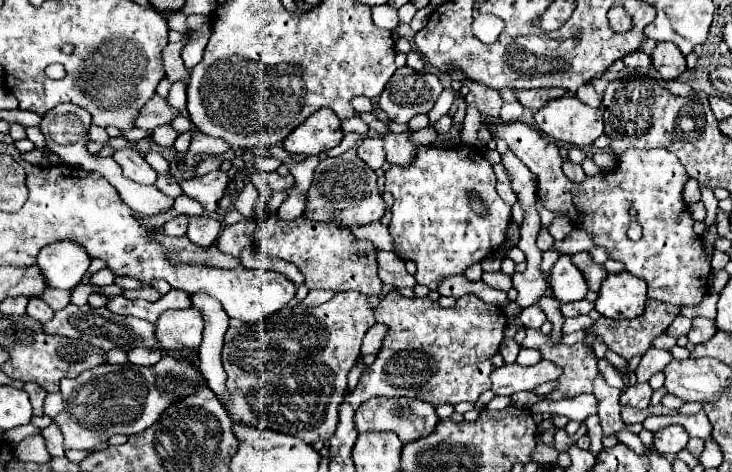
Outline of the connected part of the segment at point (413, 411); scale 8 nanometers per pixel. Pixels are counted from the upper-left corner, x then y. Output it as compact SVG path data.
M399 396L399 398L373 398L373 400L367 400L367 404L361 404L355 412L355 430L357 432L393 430L393 432L397 432L397 436L401 438L403 444L431 434L433 428L437 426L437 422L439 422L439 418L435 414L435 406L431 406L423 400L405 398L405 396Z

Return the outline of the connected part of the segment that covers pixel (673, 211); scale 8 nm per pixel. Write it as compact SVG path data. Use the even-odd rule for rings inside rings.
M489 122L487 130L491 132L493 138L501 138L507 142L509 150L537 176L537 194L543 198L545 206L551 212L565 212L575 226L587 228L597 246L607 248L609 256L613 260L621 260L627 268L627 272L643 278L647 282L647 296L659 302L669 302L677 306L697 306L703 296L707 294L707 278L711 272L711 258L703 250L701 238L695 234L693 236L693 218L687 210L687 204L683 202L683 186L689 180L683 164L679 164L679 158L667 150L627 150L619 156L617 168L593 178L587 178L583 184L571 182L563 170L561 170L561 156L559 148L555 142L551 142L545 134L539 130L523 124L523 122L507 122L507 124L497 124ZM629 208L637 210L637 222L643 226L643 236L641 240L633 242L627 238L627 228L631 224Z

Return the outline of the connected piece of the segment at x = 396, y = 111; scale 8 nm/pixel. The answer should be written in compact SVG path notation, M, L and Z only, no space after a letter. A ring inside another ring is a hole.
M409 66L399 68L379 96L379 108L397 124L407 124L415 114L427 114L443 86L437 74L415 72Z

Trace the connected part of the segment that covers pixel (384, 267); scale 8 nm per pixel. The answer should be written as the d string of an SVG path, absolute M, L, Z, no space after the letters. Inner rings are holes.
M377 252L377 264L379 264L379 278L395 288L413 288L417 282L415 278L405 270L405 260L395 256L393 252Z

